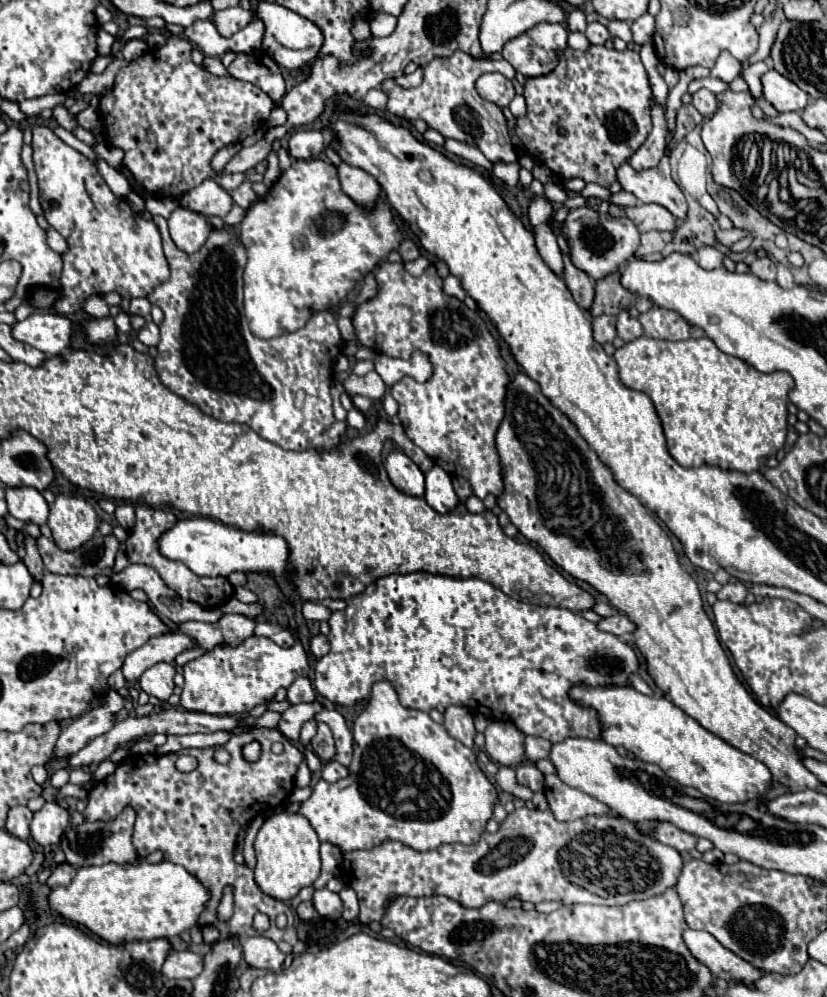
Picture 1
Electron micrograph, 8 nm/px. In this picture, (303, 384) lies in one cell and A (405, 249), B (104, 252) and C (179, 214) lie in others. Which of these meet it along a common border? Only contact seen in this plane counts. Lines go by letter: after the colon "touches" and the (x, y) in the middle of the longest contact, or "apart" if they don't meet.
A: apart
B: touches (164, 256)
C: touches (180, 248)

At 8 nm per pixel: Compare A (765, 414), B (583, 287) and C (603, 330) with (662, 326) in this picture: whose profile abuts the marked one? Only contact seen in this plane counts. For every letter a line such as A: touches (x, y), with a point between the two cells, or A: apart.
A: touches (664, 339)
B: apart
C: apart

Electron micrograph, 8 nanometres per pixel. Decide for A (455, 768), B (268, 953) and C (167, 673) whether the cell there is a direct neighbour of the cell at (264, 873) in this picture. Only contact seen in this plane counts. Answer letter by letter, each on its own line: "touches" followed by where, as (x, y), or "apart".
A: touches (310, 825)
B: apart
C: apart

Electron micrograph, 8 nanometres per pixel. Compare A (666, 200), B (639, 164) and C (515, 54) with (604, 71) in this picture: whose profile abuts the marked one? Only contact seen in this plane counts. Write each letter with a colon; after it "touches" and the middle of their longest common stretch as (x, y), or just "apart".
A: touches (617, 168)
B: touches (647, 136)
C: touches (552, 69)

